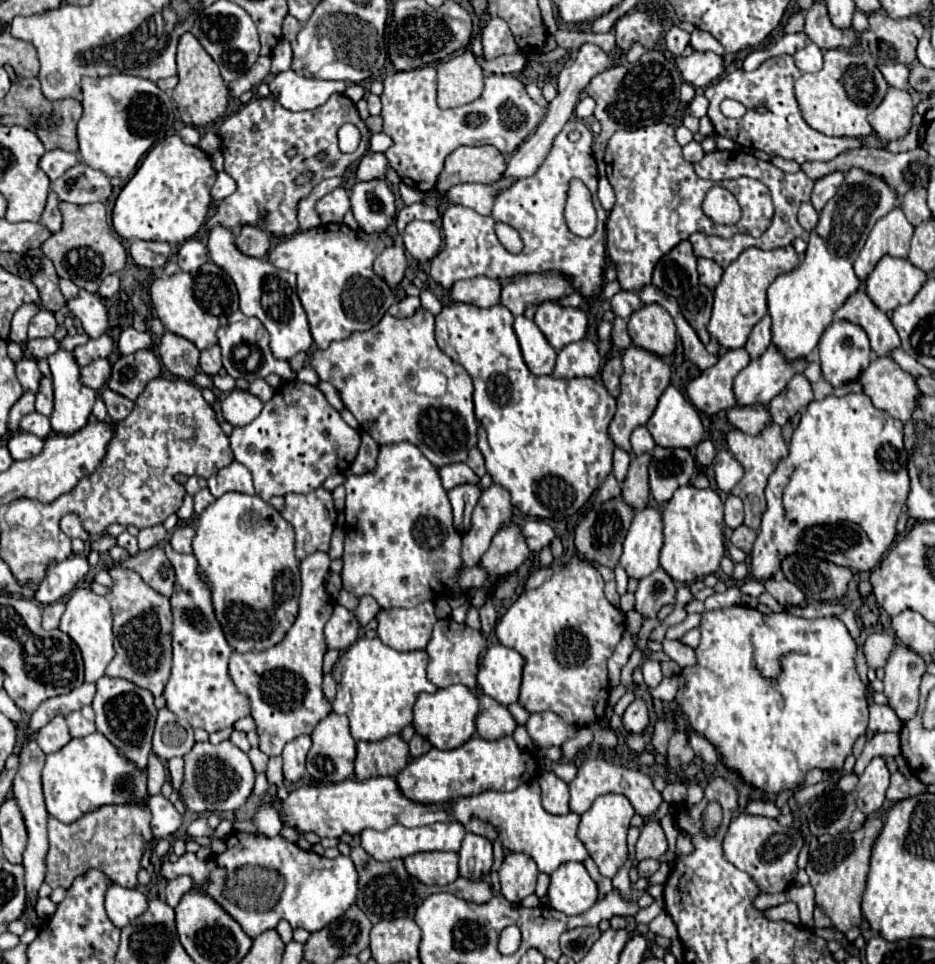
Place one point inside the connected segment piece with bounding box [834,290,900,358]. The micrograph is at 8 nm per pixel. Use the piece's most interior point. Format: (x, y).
(858, 309)

